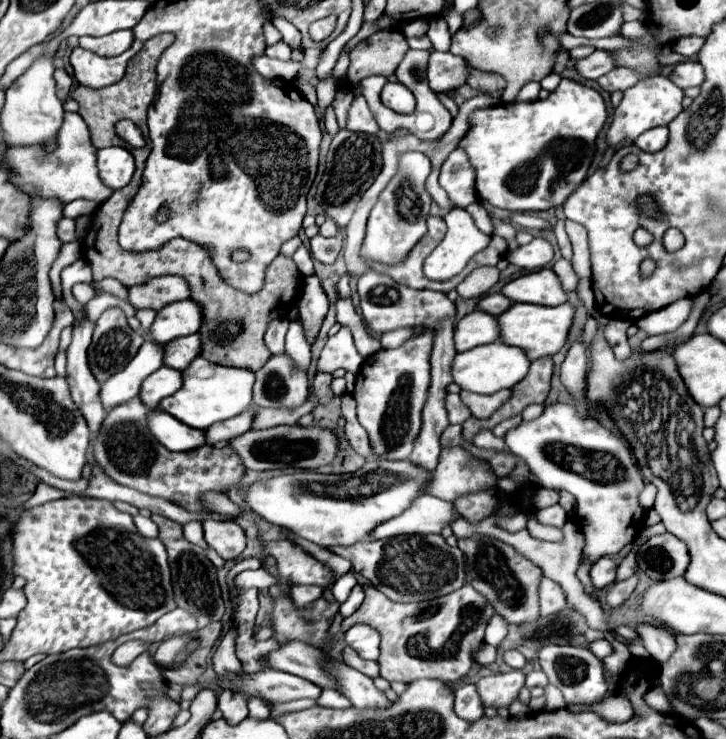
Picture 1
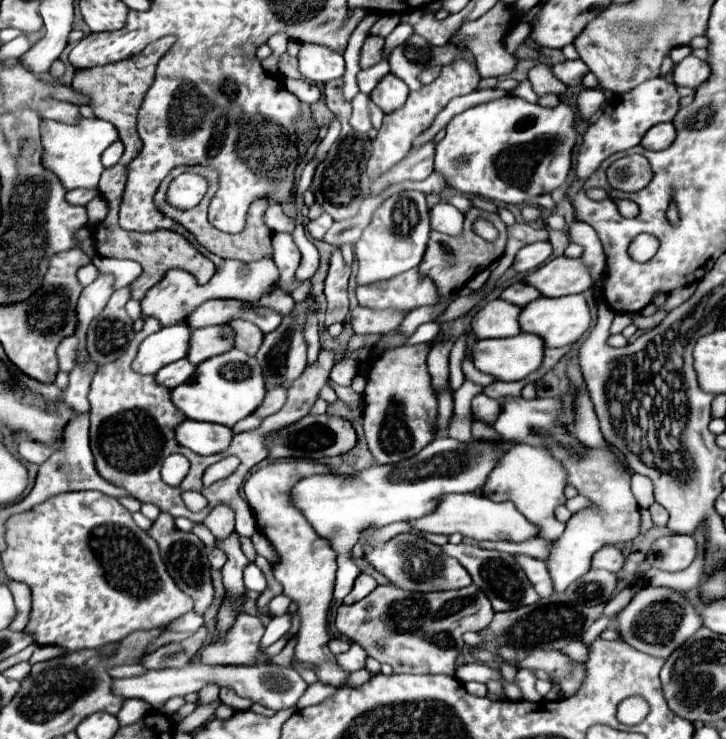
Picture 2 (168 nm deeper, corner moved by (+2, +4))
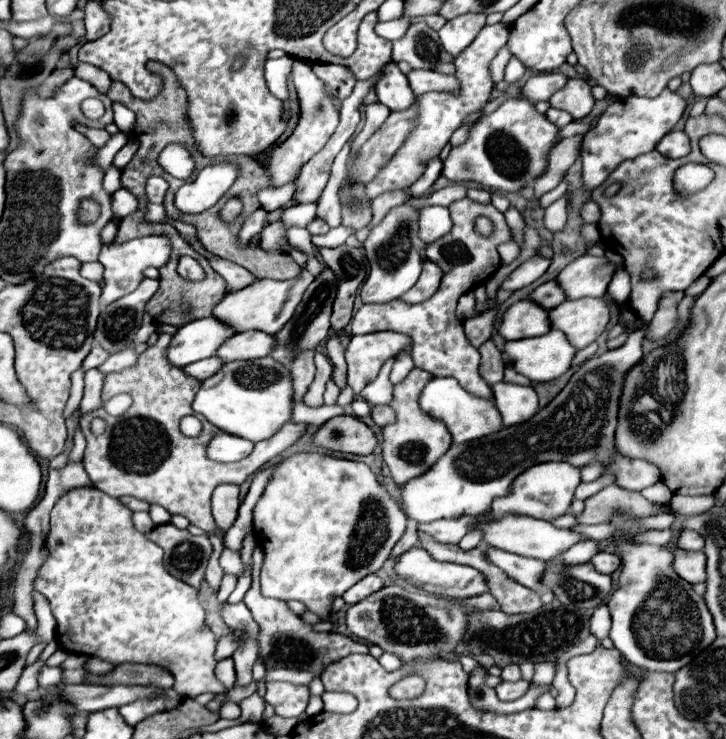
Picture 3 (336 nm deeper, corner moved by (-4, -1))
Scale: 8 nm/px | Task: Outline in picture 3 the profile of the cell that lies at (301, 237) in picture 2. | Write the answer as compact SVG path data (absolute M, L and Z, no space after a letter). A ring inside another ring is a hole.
M304 272L298 278L284 280L284 282L256 280L252 286L246 286L234 294L224 296L220 300L220 304L216 304L216 308L212 310L212 316L216 316L216 320L224 320L224 324L232 324L236 328L236 332L260 330L260 332L268 332L270 336L274 336L292 318L300 298L302 298L302 292L310 282L312 282L310 276Z

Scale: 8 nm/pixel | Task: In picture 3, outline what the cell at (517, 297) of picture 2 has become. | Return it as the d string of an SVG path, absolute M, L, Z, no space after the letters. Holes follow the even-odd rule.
M556 280L546 282L546 284L540 284L528 298L530 298L532 302L540 304L544 310L552 310L552 308L556 308L560 302L566 300L566 296L564 296L564 292L560 290L560 286L558 286Z

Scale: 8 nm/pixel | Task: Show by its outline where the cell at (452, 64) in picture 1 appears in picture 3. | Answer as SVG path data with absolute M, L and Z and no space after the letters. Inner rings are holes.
M412 70L408 74L408 80L410 80L410 86L412 86L416 96L420 96L424 92L430 92L430 90L452 92L458 86L454 76L442 74L442 72L434 72L434 70Z

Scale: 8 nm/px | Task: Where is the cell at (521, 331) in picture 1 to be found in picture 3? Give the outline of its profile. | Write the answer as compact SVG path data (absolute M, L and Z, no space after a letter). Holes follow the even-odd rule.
M580 298L552 308L548 318L550 326L564 332L574 348L584 348L604 332L610 312L602 298Z

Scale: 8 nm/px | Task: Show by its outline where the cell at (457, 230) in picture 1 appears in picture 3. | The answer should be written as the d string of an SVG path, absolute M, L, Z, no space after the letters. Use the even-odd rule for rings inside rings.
M424 206L420 210L420 238L430 244L452 230L452 218L444 206Z

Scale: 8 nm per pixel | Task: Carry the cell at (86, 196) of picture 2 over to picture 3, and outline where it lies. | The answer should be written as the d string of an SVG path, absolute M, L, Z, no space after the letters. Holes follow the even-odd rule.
M110 166L110 170L106 172L106 176L104 176L104 190L108 194L114 194L120 188L120 174L122 172L116 166Z

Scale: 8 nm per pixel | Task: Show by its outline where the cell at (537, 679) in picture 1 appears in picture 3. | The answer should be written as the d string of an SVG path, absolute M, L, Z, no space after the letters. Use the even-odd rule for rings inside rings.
M518 680L518 682L500 682L496 686L496 694L500 700L508 702L508 700L516 700L520 696L524 696L528 692L528 682L526 680Z

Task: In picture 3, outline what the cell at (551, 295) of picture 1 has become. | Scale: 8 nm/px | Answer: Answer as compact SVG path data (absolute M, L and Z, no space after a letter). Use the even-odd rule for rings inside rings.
M580 256L572 260L558 276L556 282L562 286L566 298L602 298L606 294L608 282L614 274L614 264L610 264L606 258L594 258L594 256Z

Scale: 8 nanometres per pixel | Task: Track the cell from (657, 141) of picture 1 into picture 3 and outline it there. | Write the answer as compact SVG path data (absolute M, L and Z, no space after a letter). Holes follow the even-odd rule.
M672 130L656 144L656 150L666 158L682 158L690 152L690 140L682 130Z

